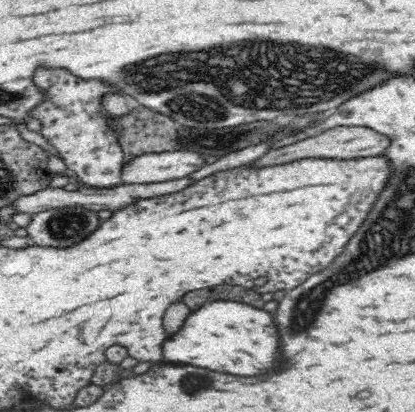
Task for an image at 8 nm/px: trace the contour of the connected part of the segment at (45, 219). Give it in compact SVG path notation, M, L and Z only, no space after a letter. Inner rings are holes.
M55 207L31 214L27 234L37 245L73 245L91 233L99 218L97 213L83 207Z

